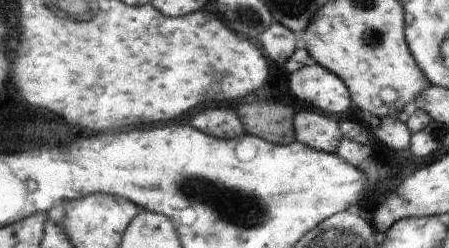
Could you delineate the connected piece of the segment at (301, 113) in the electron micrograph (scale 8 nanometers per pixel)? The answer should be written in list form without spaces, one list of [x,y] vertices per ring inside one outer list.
[[[301,106],[296,115],[297,142],[305,144],[313,149],[321,149],[323,153],[335,154],[341,143],[341,129],[337,123],[325,115],[319,115],[319,111]]]

